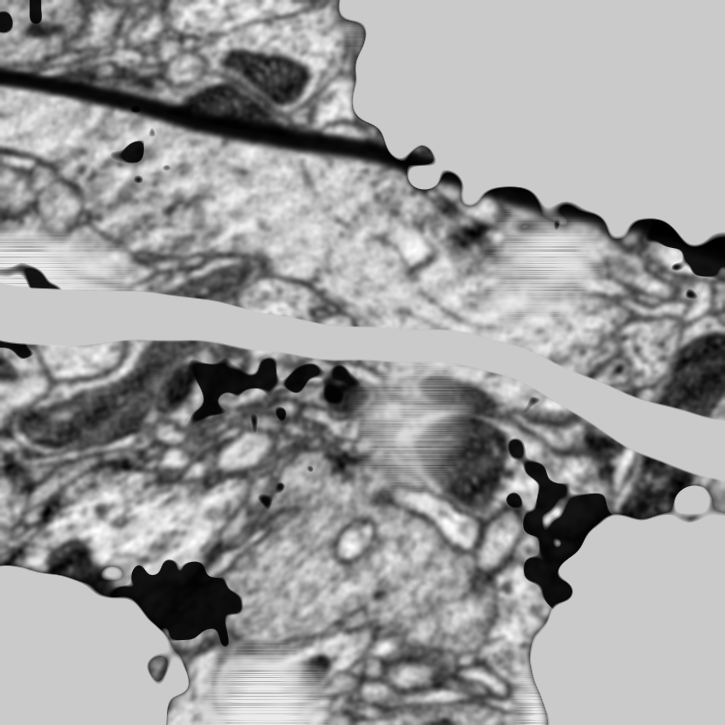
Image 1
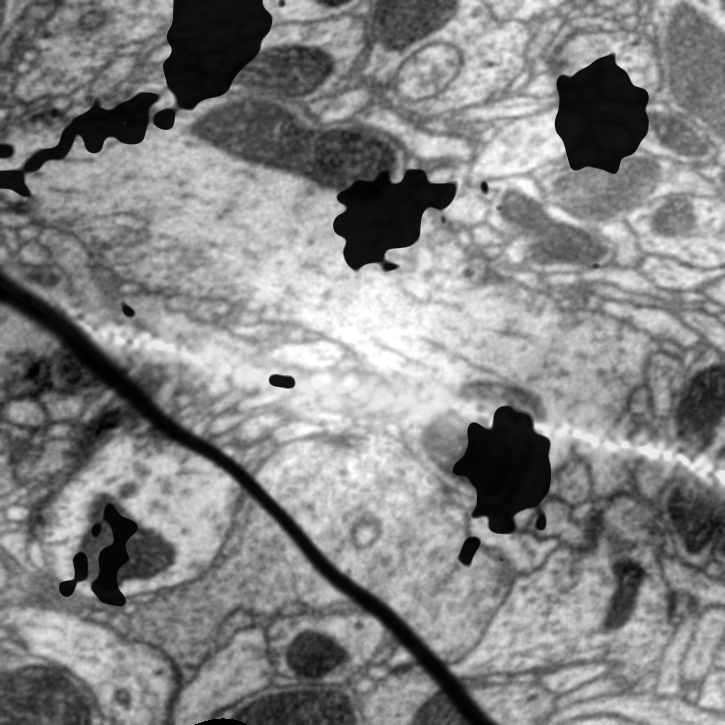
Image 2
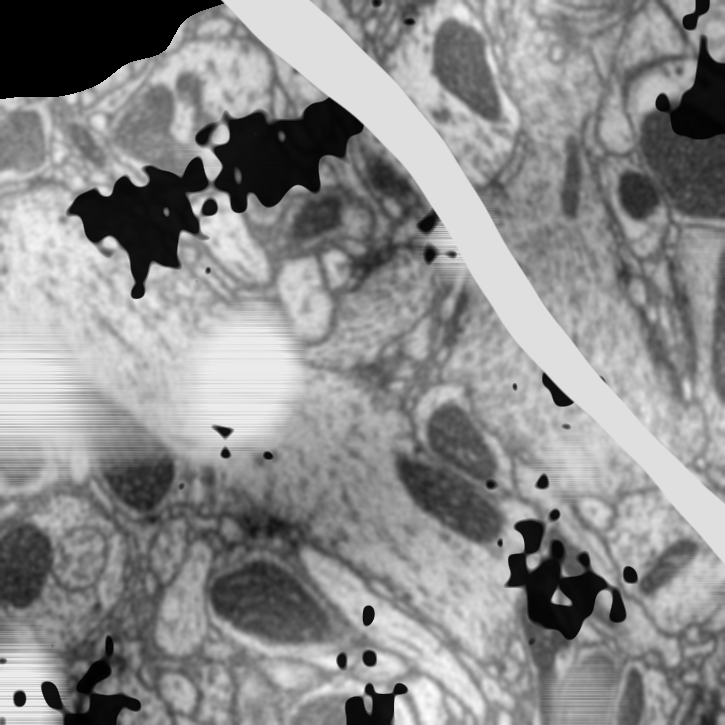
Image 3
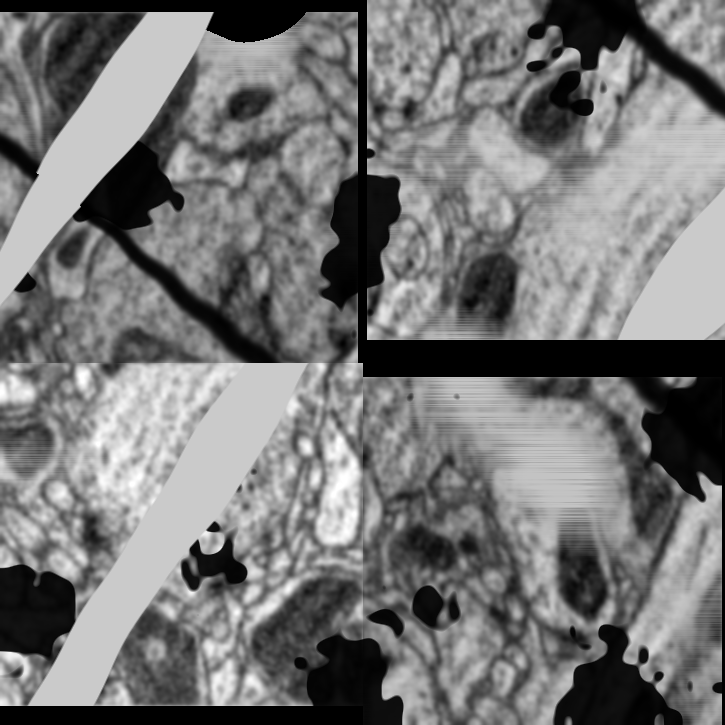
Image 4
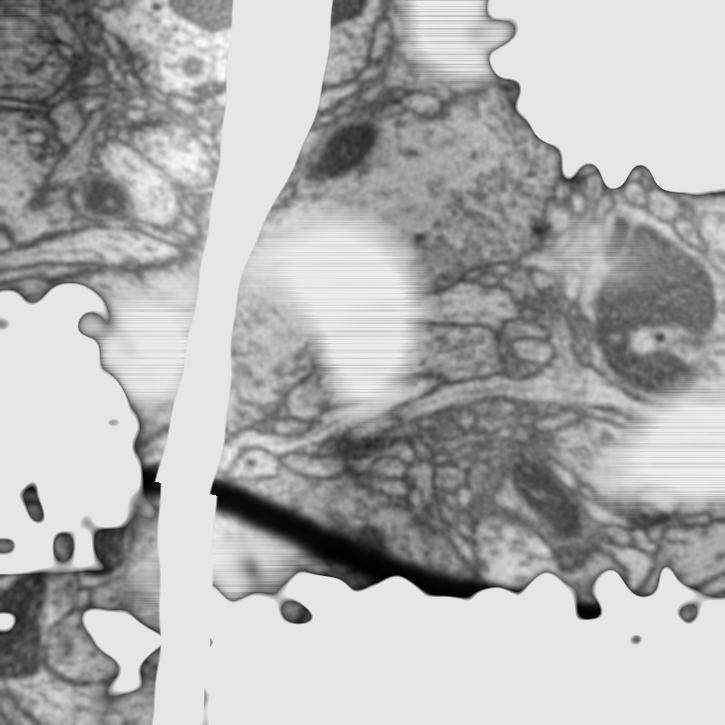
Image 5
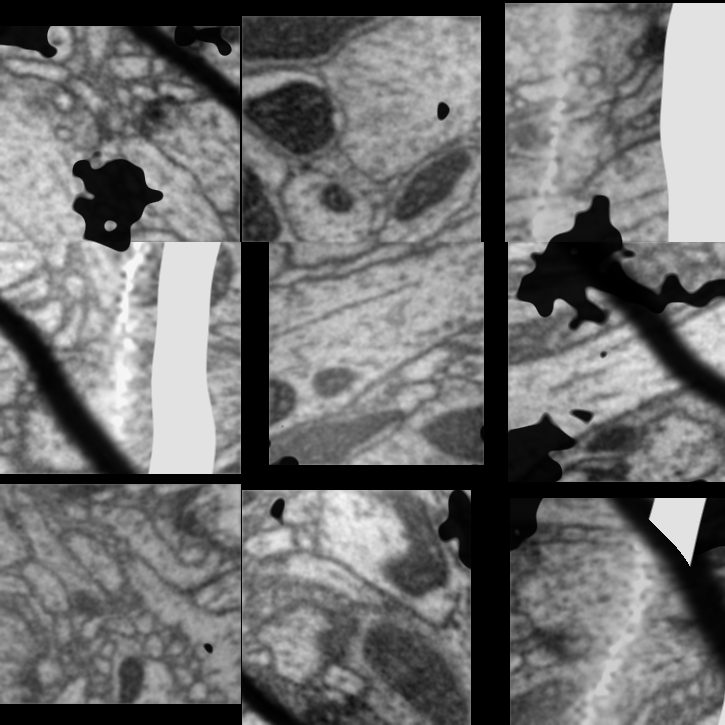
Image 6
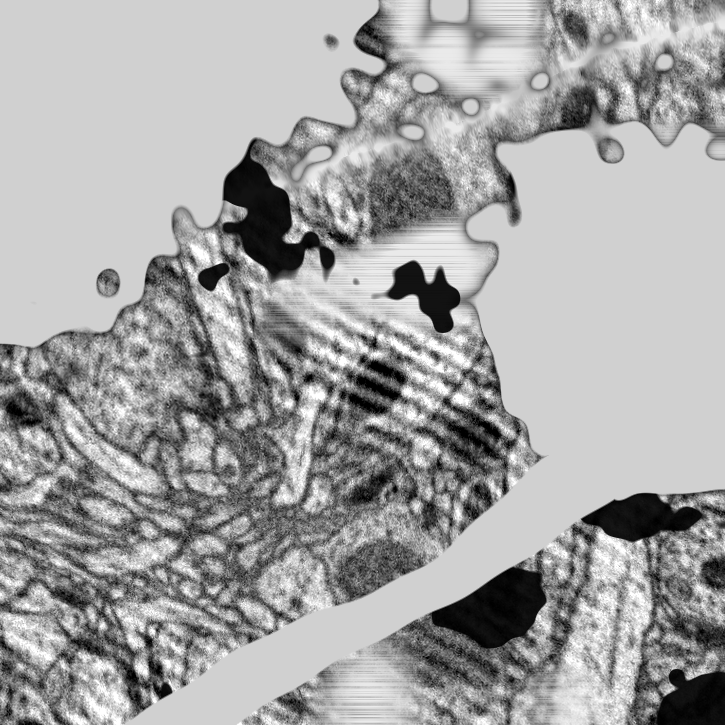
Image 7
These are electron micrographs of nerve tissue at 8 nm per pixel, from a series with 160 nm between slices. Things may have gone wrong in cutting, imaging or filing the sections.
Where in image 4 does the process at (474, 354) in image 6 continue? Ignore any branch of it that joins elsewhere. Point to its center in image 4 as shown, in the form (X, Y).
(67, 261)

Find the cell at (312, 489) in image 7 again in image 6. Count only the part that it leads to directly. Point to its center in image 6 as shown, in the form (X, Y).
(272, 544)

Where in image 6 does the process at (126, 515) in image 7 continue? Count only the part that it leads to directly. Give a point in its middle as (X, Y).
(48, 588)

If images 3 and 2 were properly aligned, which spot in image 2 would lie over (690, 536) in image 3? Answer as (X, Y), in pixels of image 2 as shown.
(608, 640)

